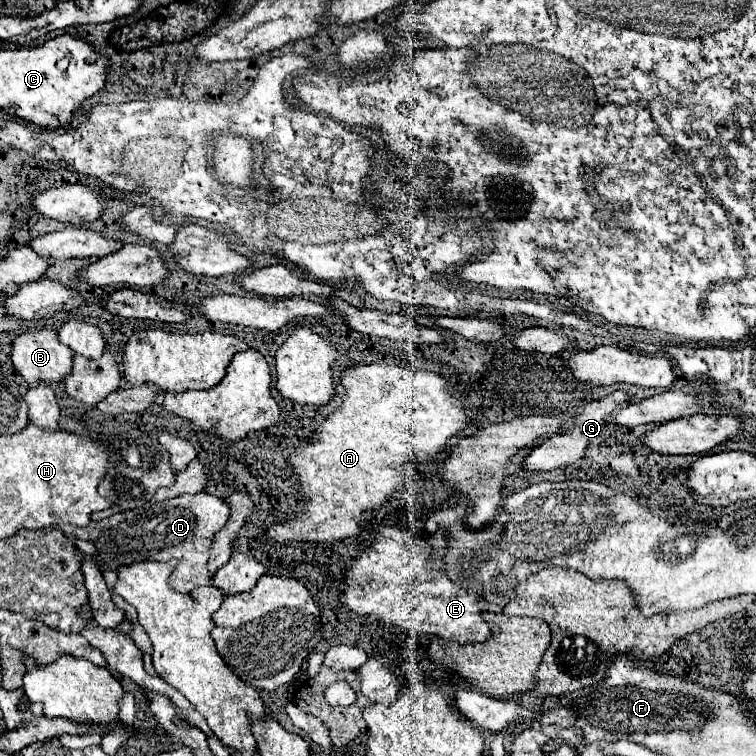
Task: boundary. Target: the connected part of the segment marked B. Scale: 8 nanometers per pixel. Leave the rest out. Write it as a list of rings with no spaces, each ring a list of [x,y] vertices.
[[[33,330],[15,338],[11,360],[29,384],[61,382],[71,374],[73,352],[57,340],[57,332]]]

